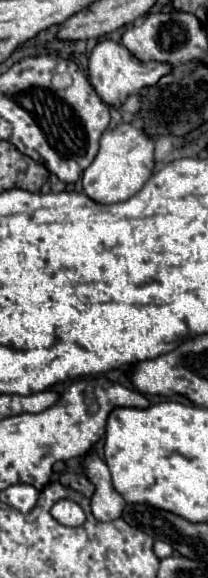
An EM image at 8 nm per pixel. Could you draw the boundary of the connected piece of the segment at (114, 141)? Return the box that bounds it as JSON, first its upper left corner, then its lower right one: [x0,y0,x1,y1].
[82,124,154,204]

